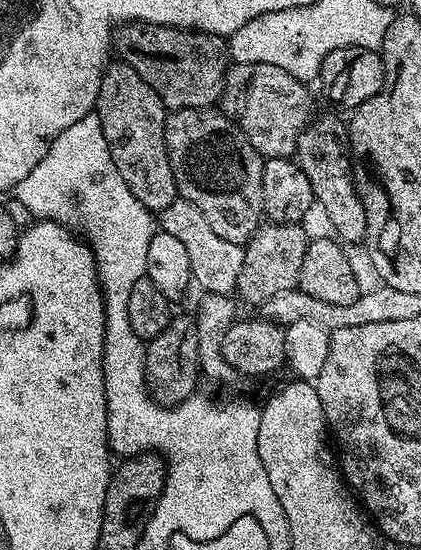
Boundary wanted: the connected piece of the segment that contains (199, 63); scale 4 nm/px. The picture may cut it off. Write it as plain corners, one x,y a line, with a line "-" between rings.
129,23
117,28
114,49
162,99
165,110
210,109
221,100
224,76
230,68
228,47
223,37
175,29
173,25

